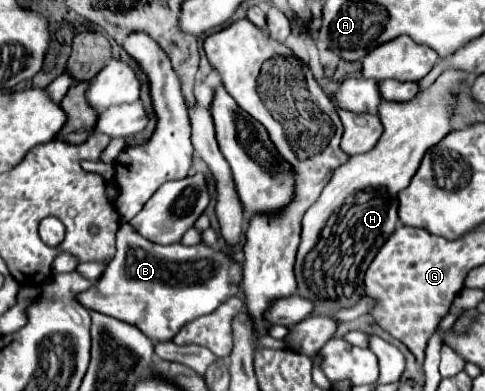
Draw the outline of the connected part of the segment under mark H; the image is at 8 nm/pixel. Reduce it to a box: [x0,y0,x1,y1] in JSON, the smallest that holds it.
[295,70,465,312]

